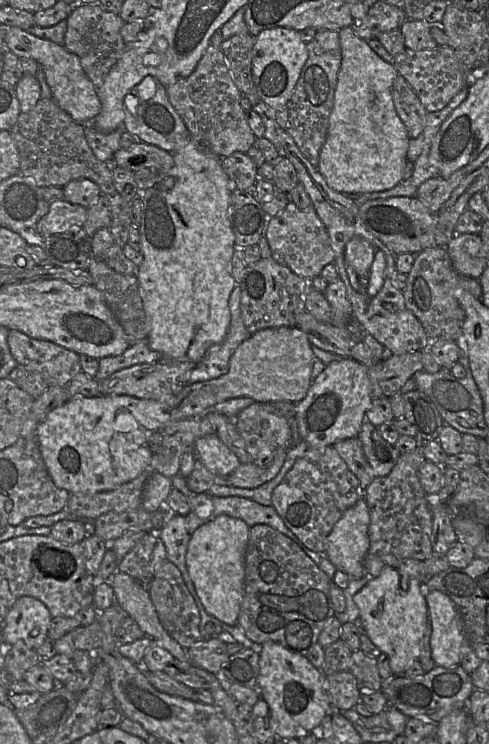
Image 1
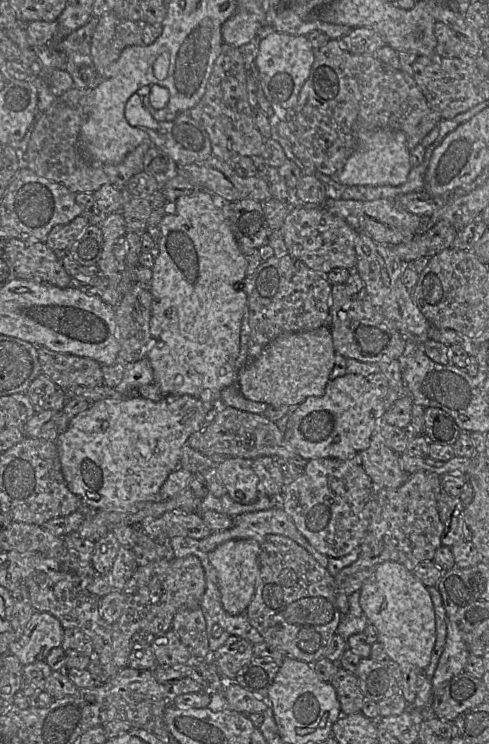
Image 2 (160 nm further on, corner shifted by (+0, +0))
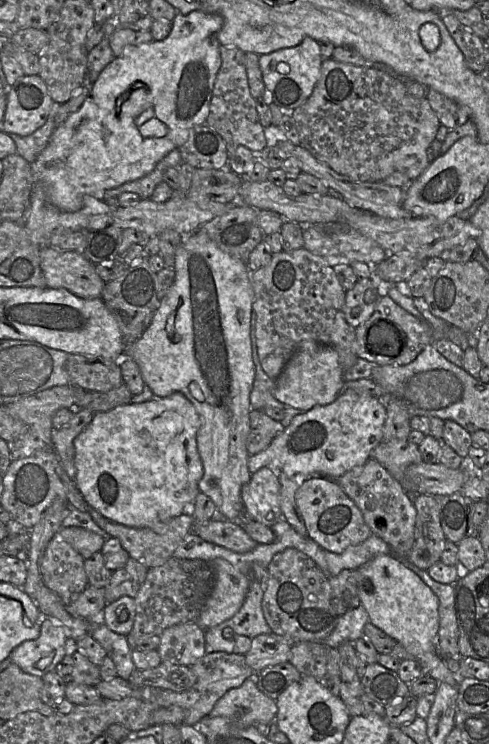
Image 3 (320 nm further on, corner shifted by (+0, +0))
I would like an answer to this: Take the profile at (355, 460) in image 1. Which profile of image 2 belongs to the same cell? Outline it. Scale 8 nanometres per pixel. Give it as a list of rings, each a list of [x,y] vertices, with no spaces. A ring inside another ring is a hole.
[[[376,431],[369,447],[357,456],[376,488],[395,489],[404,484],[410,475],[401,468],[398,455],[387,446],[381,433]]]

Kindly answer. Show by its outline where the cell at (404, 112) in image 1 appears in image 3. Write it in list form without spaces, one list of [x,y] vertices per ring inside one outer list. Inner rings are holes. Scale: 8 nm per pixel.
[[[333,58],[324,59],[322,61],[321,76],[312,94],[304,104],[291,112],[291,116],[299,132],[301,147],[306,149],[315,159],[334,172],[359,182],[383,182],[384,179],[394,172],[404,174],[411,182],[415,181],[430,164],[426,151],[436,138],[436,134],[441,125],[439,118],[431,108],[427,98],[416,98],[410,95],[405,84],[398,79],[372,66],[355,66],[337,62]]]

